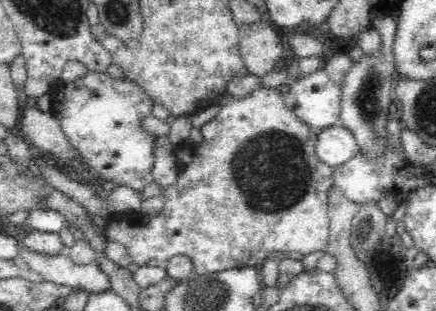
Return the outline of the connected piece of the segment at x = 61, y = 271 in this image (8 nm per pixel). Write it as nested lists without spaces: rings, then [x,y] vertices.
[[[20,242],[18,247],[18,257],[29,265],[30,272],[39,273],[47,281],[58,285],[66,285],[73,290],[86,290],[91,294],[102,293],[111,289],[108,276],[95,262],[88,263],[88,265],[78,264],[72,261],[67,253],[42,254],[30,250],[23,242]]]

